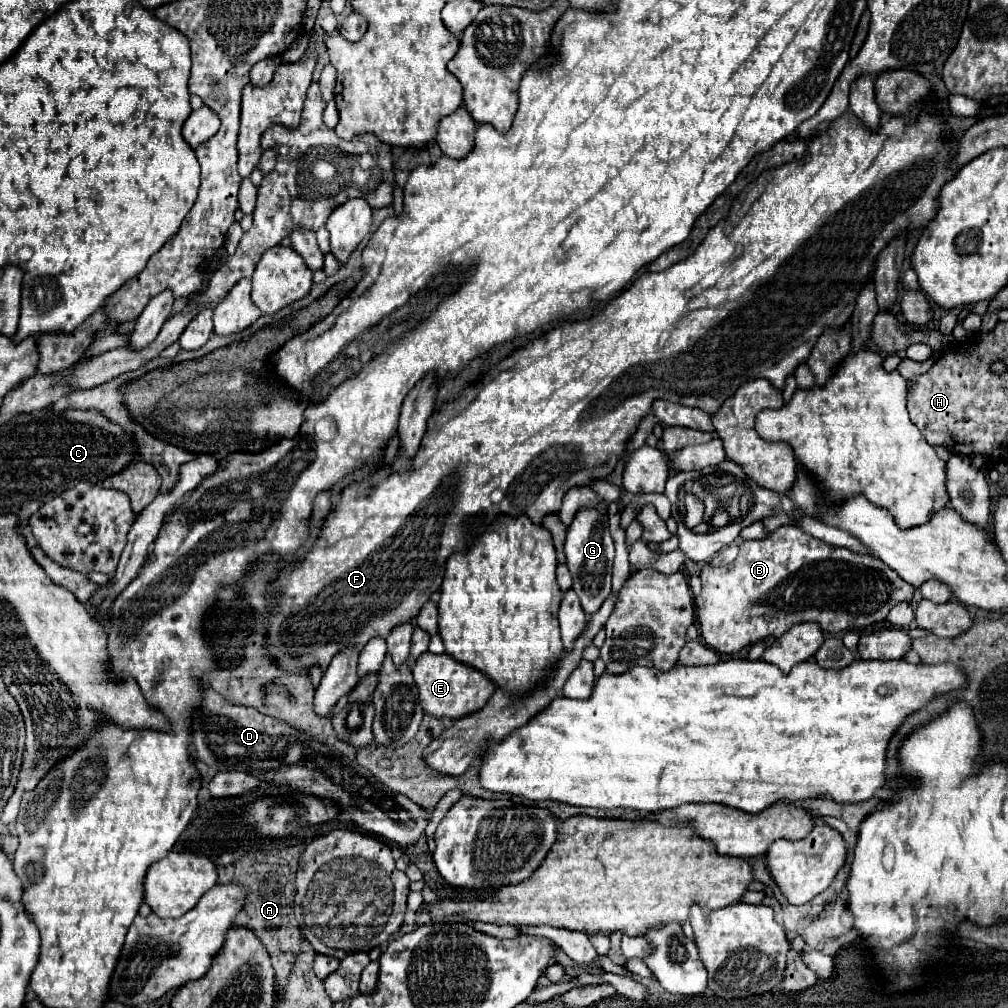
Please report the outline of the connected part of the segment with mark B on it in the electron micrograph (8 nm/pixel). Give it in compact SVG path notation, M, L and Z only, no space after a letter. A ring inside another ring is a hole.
M793 525L777 527L765 539L743 541L737 559L725 567L707 565L701 571L703 589L695 599L695 613L701 627L701 639L707 647L719 653L739 653L743 647L761 639L777 639L797 623L813 621L827 633L839 633L849 629L863 629L887 619L891 607L897 603L911 603L915 587L903 581L889 565L873 555L861 555L841 549L841 559L833 557L835 547L819 541Z

